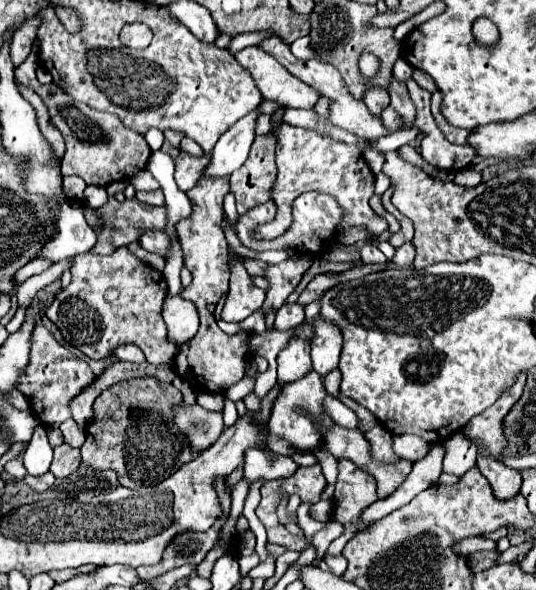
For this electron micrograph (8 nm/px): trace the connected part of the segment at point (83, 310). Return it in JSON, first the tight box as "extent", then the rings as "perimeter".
{"extent":[46,246,176,364],"perimeter":[[[126,246],[110,256],[80,254],[72,262],[72,282],[54,296],[46,316],[58,326],[64,340],[92,360],[110,358],[122,344],[136,344],[150,364],[172,364],[176,346],[166,340],[162,304],[168,286],[162,272],[146,266]]]}

